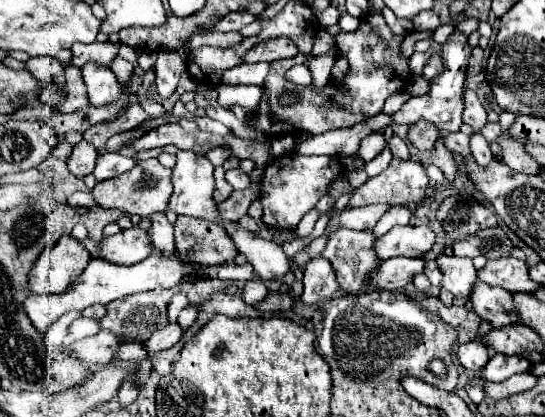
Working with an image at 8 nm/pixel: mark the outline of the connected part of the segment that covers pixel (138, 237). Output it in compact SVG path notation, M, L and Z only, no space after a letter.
M132 226L128 230L120 230L114 236L108 236L100 242L100 256L114 264L136 264L142 262L154 250L152 240L148 238L146 230Z

